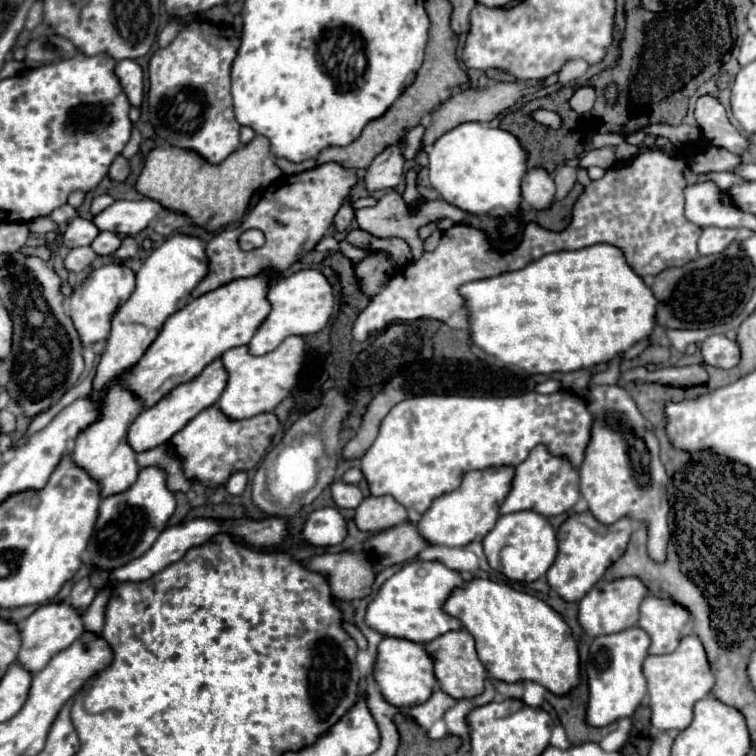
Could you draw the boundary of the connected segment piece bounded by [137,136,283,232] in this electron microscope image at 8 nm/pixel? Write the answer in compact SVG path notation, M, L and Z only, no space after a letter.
M255 136L221 164L209 164L185 148L153 148L137 178L137 190L147 198L161 202L167 210L187 214L197 226L213 232L221 226L239 222L253 192L267 188L279 176L283 176L283 172L269 152L269 140L265 140L265 136Z

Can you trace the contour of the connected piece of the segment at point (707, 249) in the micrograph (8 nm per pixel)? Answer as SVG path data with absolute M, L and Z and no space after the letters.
M705 228L699 242L697 242L697 250L699 256L709 256L709 254L719 254L723 252L737 236L737 230L733 228Z

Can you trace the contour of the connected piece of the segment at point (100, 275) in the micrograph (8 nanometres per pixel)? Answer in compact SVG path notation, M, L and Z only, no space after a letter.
M109 262L101 268L95 268L83 284L69 296L69 316L73 318L73 324L81 336L83 344L93 344L99 340L107 340L109 330L111 330L111 318L115 310L119 308L119 302L123 304L131 292L135 290L135 274L131 268Z

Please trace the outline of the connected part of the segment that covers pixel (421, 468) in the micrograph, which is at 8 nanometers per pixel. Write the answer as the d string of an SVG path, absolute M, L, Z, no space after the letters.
M569 390L547 396L539 392L504 397L426 394L403 400L391 408L391 412L381 422L375 442L361 458L361 470L373 496L389 494L405 508L413 508L423 514L437 496L459 488L463 472L519 466L537 444L547 446L553 456L565 456L571 466L579 468L585 456L585 448L589 444L591 426L593 414L587 410L587 402L583 402Z

